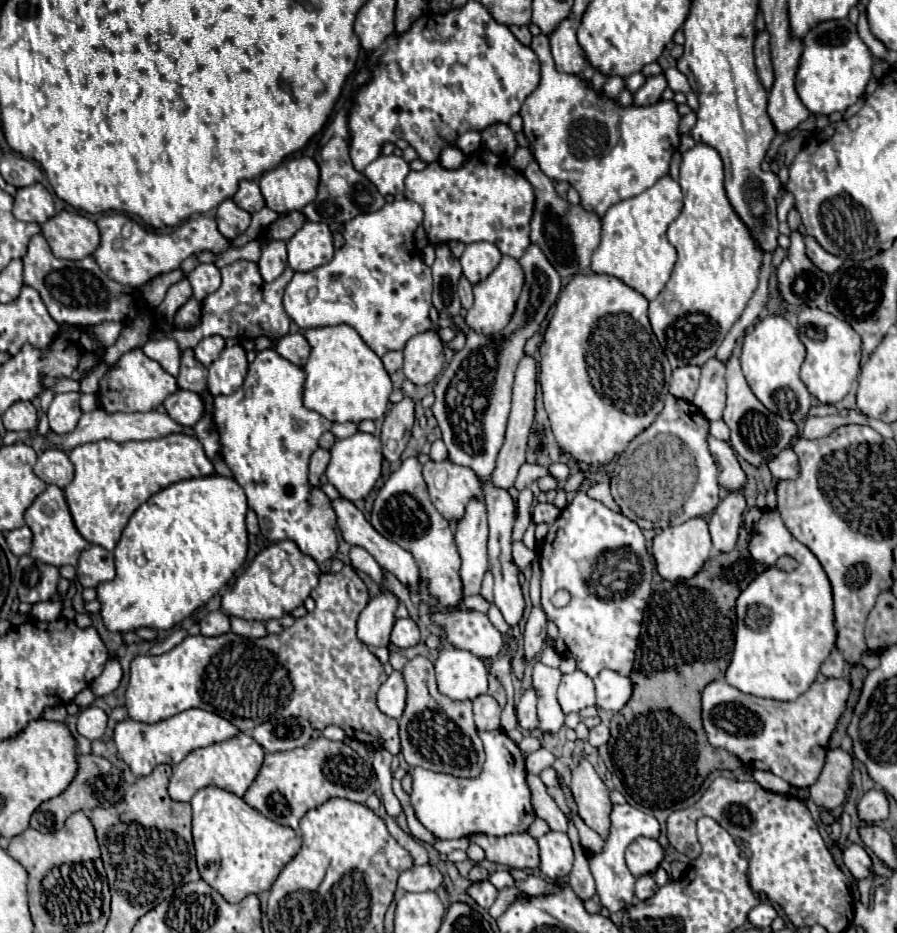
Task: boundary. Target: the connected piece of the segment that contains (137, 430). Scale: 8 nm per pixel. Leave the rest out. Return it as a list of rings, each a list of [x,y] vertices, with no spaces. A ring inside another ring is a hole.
[[[96,408],[96,410],[88,412],[88,414],[82,414],[78,426],[70,434],[58,436],[54,432],[48,432],[46,438],[52,444],[58,444],[64,450],[72,450],[72,448],[76,448],[80,444],[98,442],[98,440],[104,440],[104,438],[114,440],[114,442],[128,442],[128,440],[152,440],[152,438],[162,438],[162,436],[168,436],[168,434],[178,434],[178,432],[194,436],[194,428],[182,426],[182,424],[174,422],[168,414],[162,414],[162,412],[156,412],[156,410],[144,412],[144,414],[140,414],[140,412],[136,412],[136,414],[122,414],[122,412],[120,414],[106,414],[102,408]]]

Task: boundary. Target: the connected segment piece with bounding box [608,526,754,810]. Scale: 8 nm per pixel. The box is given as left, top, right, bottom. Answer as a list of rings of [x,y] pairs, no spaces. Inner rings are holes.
[[[740,528],[738,544],[732,552],[718,552],[704,564],[704,568],[690,580],[668,582],[662,580],[652,588],[640,632],[640,644],[636,650],[634,668],[630,674],[632,696],[626,708],[614,714],[610,720],[608,752],[616,768],[616,776],[622,780],[628,796],[644,808],[674,808],[692,794],[698,792],[702,782],[712,770],[734,770],[740,766],[738,758],[726,750],[712,748],[706,740],[706,732],[700,720],[700,696],[702,688],[714,680],[722,680],[734,650],[734,624],[736,624],[736,598],[744,584],[750,584],[752,558],[748,552],[750,530]]]

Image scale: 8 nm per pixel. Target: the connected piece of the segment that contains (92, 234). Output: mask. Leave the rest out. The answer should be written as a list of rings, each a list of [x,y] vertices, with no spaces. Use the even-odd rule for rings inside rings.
[[[66,210],[46,220],[46,224],[40,228],[56,258],[80,260],[84,256],[90,256],[100,244],[96,222]]]

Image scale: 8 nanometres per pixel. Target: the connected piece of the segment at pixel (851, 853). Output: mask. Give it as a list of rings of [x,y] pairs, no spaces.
[[[850,844],[844,850],[844,864],[846,864],[846,868],[850,870],[850,874],[856,880],[862,880],[862,878],[870,876],[872,860],[870,860],[870,856],[866,854],[866,850],[860,844]]]

